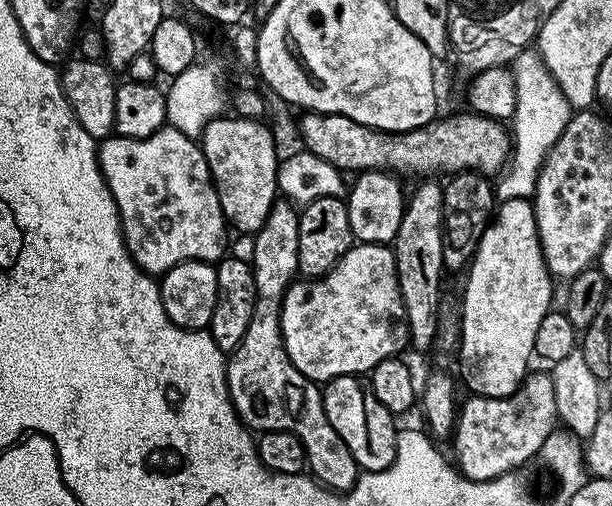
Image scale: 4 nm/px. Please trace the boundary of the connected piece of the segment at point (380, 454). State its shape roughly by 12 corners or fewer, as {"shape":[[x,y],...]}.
{"shape":[[359,375],[322,386],[325,415],[368,473],[395,458],[396,418]]}

